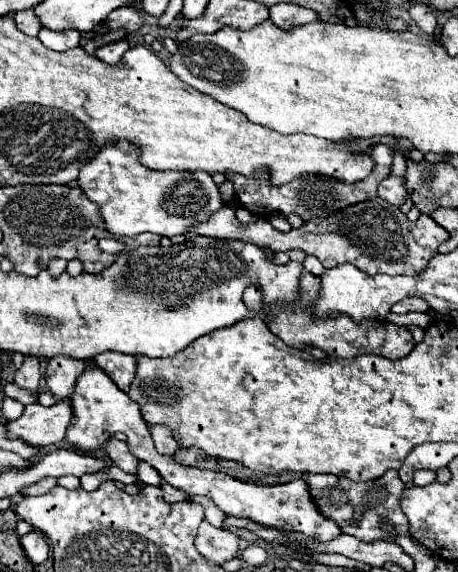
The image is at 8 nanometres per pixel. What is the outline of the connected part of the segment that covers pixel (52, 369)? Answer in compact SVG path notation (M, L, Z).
M52 357L48 359L46 365L46 383L48 389L52 391L52 395L56 397L70 397L76 379L80 377L80 373L86 369L84 361L76 361L76 359L64 359L60 357Z

